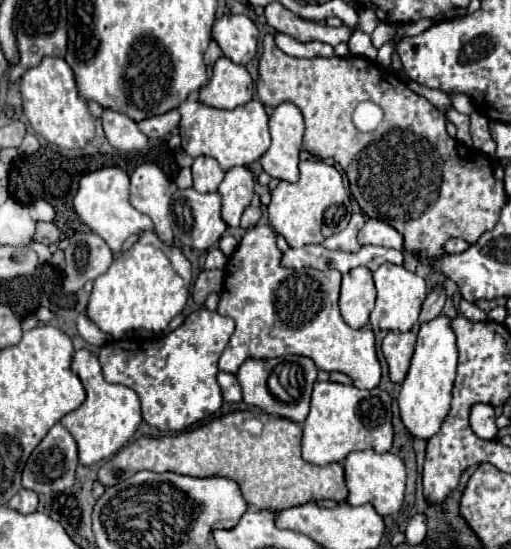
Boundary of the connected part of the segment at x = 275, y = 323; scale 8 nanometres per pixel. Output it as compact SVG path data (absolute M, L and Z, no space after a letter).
M258 224L250 228L244 238L240 240L236 252L230 256L228 266L226 266L226 280L224 280L224 290L218 302L216 312L230 316L236 322L236 330L220 356L218 368L222 372L236 374L238 368L248 360L268 360L268 358L278 358L286 354L298 354L312 358L318 370L326 372L342 372L352 378L356 388L376 388L382 378L382 368L376 356L376 344L374 344L374 334L370 328L350 328L338 308L338 296L340 296L340 272L338 270L314 270L314 268L300 268L300 270L290 270L280 266L280 250L276 248L276 234L270 226Z

